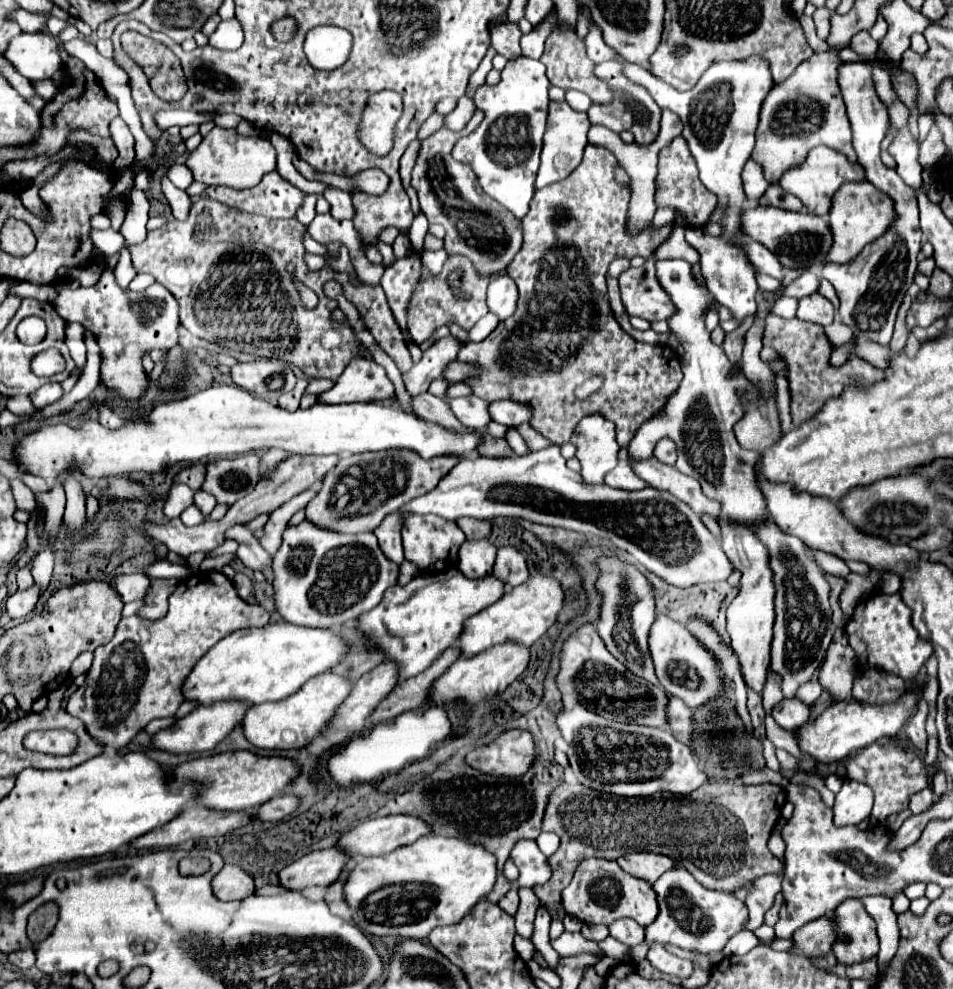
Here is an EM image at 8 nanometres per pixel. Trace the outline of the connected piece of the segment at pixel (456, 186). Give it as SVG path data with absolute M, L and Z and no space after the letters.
M477 109L463 130L452 132L440 128L426 140L422 140L422 148L412 170L412 188L418 192L420 210L428 218L430 224L442 224L446 228L444 248L448 254L462 254L472 260L478 272L506 272L510 260L522 248L522 226L520 220L514 218L504 206L494 202L478 184L478 178L472 166L458 162L452 158L452 148L458 138L473 132L484 119L484 112Z

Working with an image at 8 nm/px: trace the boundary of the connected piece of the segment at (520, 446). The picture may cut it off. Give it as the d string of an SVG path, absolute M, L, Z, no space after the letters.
M508 428L508 432L506 432L506 440L508 440L510 448L512 448L516 454L526 454L526 452L528 452L526 442L522 440L522 436L518 434L516 428Z

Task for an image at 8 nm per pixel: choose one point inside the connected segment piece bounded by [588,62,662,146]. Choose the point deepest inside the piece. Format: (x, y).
(633, 109)

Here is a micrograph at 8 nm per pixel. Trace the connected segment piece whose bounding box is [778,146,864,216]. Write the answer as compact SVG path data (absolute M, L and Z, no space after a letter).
M816 146L808 158L804 160L804 164L790 168L778 182L778 186L782 186L786 192L794 194L796 198L800 198L800 202L804 204L806 212L816 214L816 216L826 216L830 210L830 200L832 194L844 184L844 182L858 182L864 180L864 168L858 162L850 162L844 154L830 150L826 146Z

